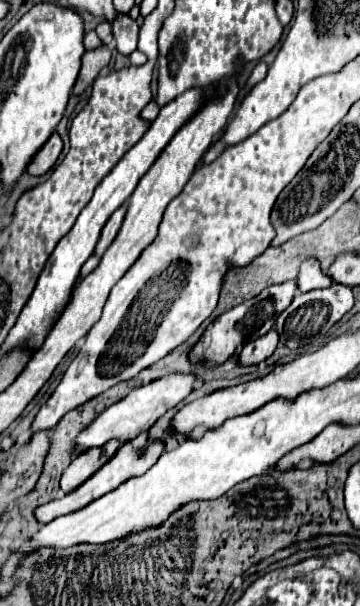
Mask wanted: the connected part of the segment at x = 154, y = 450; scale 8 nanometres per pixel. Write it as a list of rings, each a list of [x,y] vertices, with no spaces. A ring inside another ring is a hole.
[[[146,440],[144,446],[148,446],[148,450],[144,450],[144,458],[140,458],[140,450],[136,450],[136,448],[132,446],[132,442],[126,442],[126,444],[116,452],[116,456],[114,456],[110,462],[106,462],[106,464],[104,464],[88,482],[84,482],[78,490],[74,490],[74,492],[62,496],[60,500],[52,500],[52,502],[48,502],[48,504],[38,506],[38,508],[34,510],[34,518],[36,518],[40,524],[48,524],[48,522],[52,522],[52,520],[58,518],[58,516],[64,516],[64,514],[70,514],[70,512],[76,512],[76,510],[88,506],[92,500],[96,500],[96,498],[100,498],[100,496],[104,496],[104,494],[116,490],[116,488],[118,488],[120,484],[124,484],[126,480],[130,480],[130,478],[134,478],[134,476],[142,476],[142,474],[148,472],[148,470],[156,464],[156,460],[160,458],[162,448],[164,448],[164,442],[160,442],[160,440],[150,442],[150,440]]]

